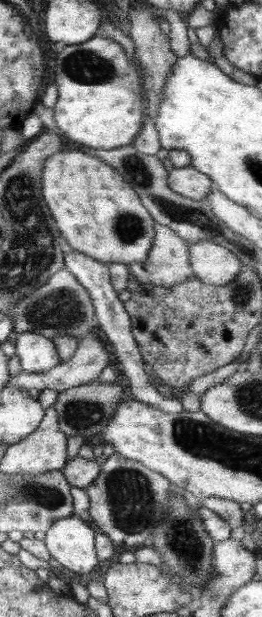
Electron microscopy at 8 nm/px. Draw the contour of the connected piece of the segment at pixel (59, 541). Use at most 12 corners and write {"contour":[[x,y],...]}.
{"contour":[[55,520],[44,541],[51,557],[74,574],[99,562],[88,522]]}

